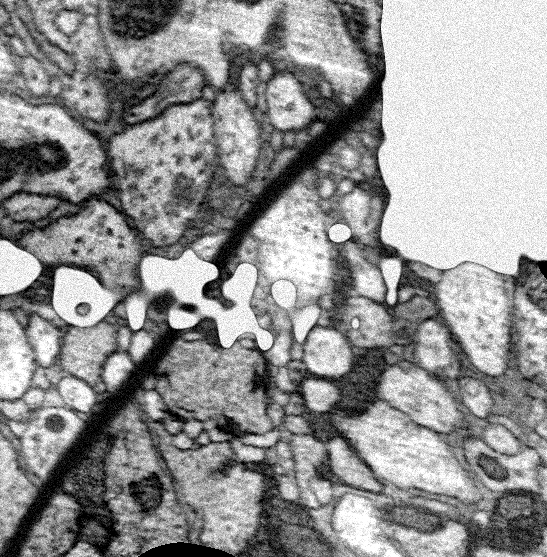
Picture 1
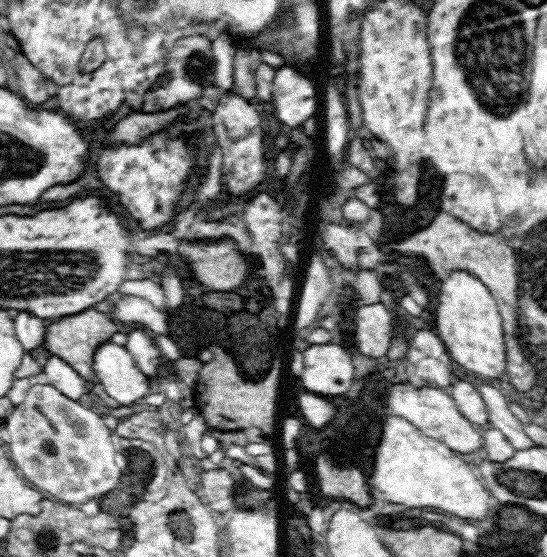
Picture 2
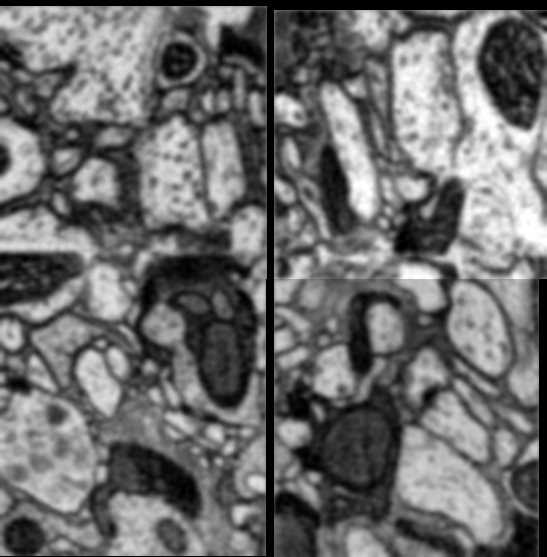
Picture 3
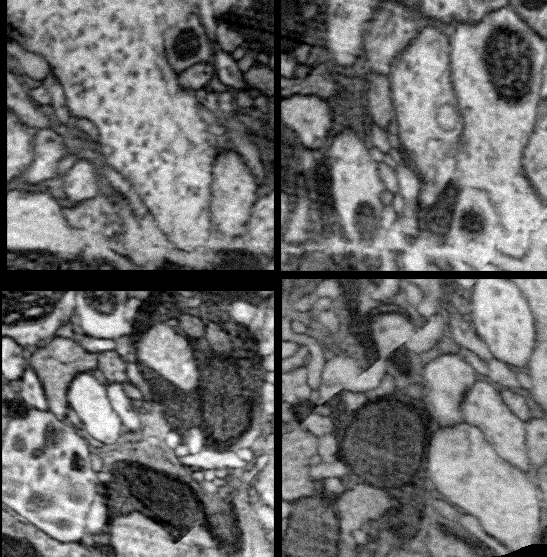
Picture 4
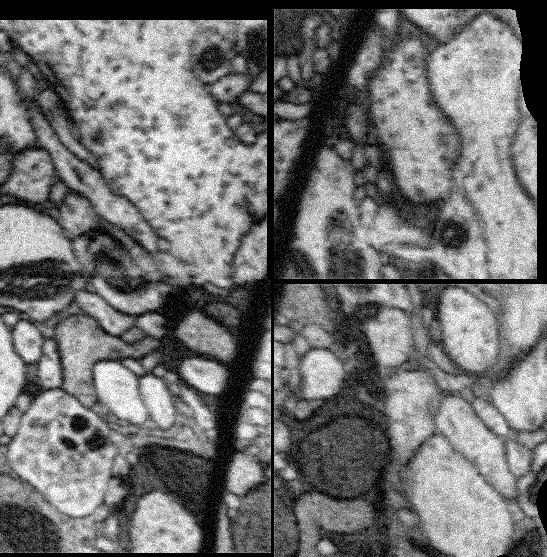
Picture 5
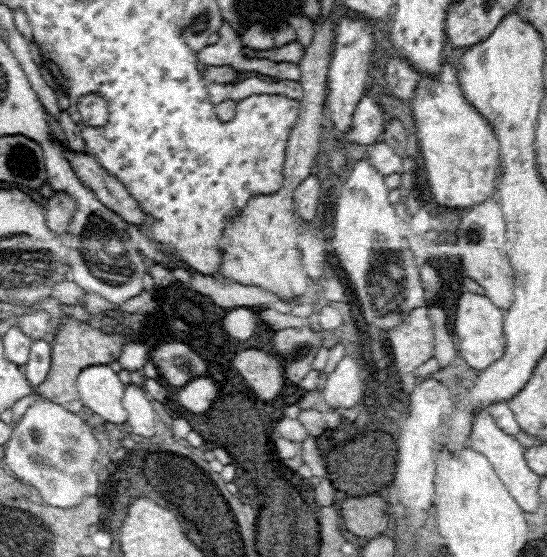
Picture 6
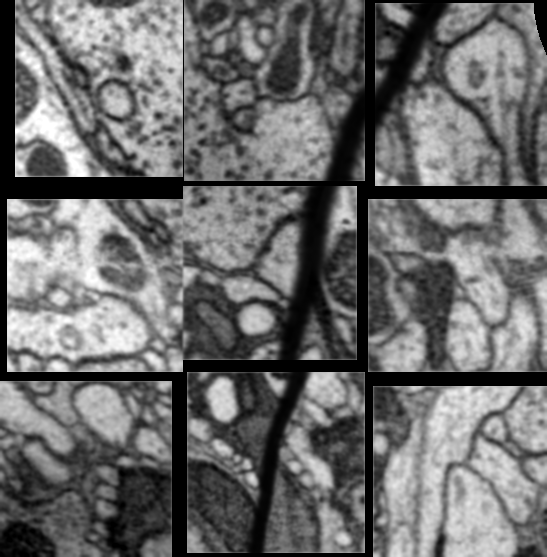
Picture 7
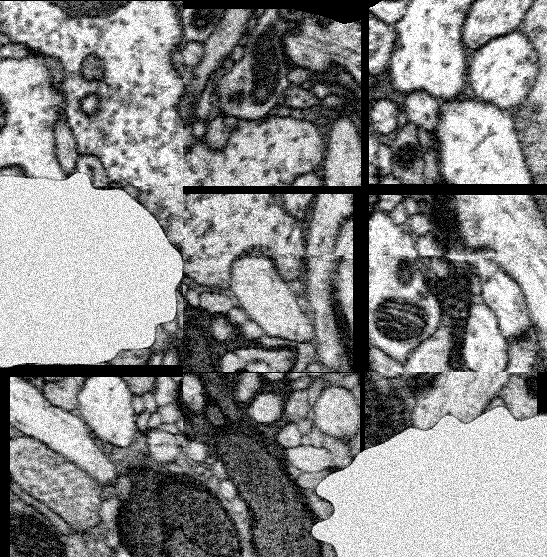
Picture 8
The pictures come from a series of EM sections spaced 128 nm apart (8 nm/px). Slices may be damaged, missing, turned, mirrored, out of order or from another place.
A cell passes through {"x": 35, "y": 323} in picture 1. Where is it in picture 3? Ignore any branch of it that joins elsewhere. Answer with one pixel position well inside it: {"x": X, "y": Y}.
{"x": 12, "y": 335}

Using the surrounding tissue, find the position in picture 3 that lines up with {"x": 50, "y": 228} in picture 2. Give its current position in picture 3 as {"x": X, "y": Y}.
{"x": 33, "y": 232}

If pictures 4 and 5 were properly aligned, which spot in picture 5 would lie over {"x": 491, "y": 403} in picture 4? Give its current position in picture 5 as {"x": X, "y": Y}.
{"x": 457, "y": 412}

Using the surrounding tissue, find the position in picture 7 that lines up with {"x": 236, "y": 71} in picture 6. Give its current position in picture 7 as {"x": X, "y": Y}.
{"x": 251, "y": 70}

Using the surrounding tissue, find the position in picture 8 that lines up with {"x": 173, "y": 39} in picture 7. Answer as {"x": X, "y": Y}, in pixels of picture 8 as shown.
{"x": 148, "y": 45}

